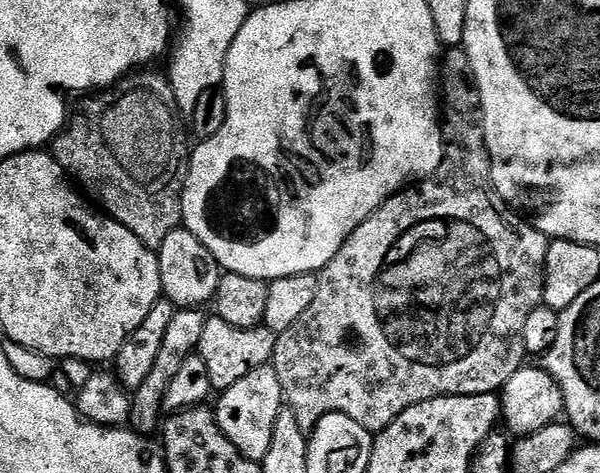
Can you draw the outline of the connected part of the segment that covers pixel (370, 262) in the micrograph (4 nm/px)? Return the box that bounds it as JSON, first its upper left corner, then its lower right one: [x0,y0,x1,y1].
[272,47,551,435]

